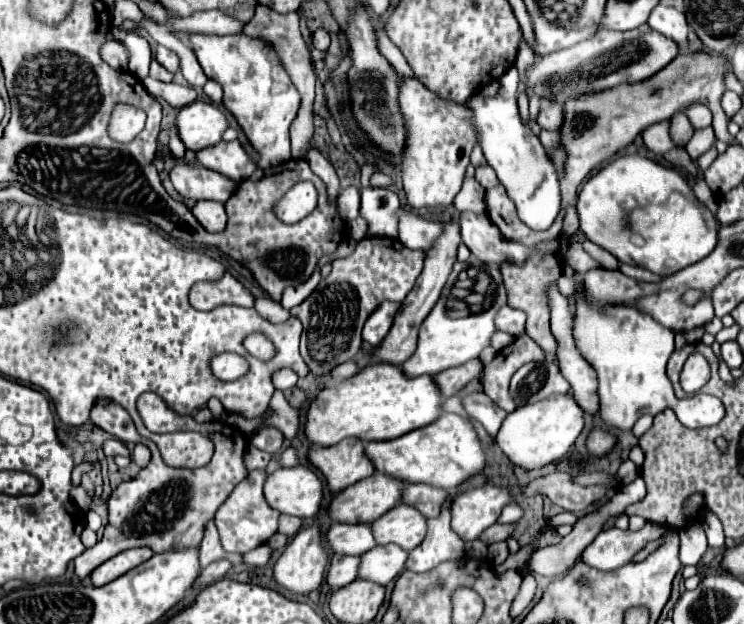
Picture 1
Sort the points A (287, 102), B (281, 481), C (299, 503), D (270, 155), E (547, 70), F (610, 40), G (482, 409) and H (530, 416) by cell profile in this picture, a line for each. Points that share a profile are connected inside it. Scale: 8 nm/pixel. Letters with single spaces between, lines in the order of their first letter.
A D
B C
E F
G
H

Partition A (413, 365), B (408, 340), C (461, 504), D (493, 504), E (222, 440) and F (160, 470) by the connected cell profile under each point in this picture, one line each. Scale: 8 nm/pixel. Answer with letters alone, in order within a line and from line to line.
A
B
C D
E F

